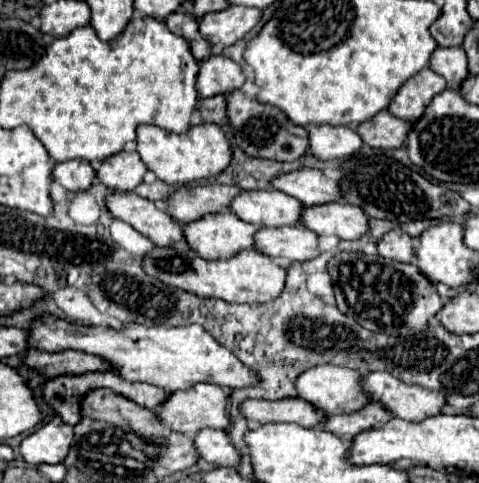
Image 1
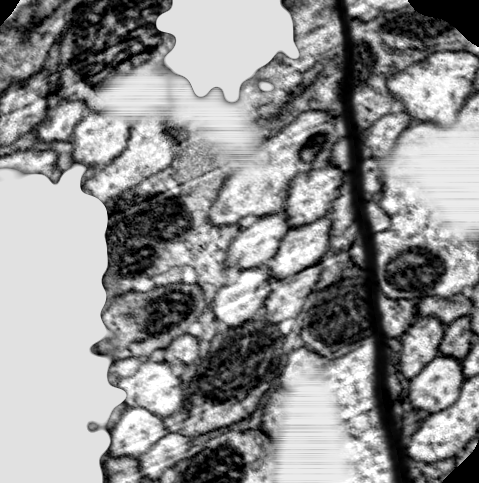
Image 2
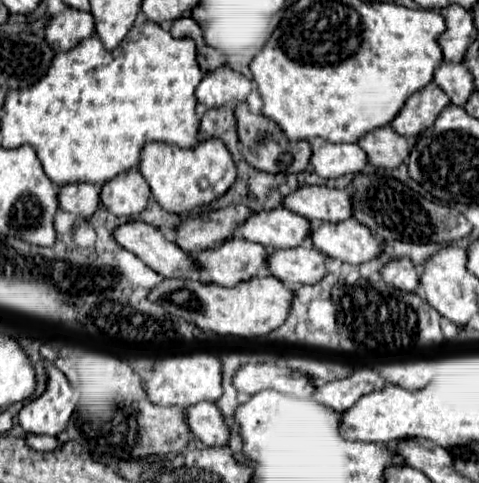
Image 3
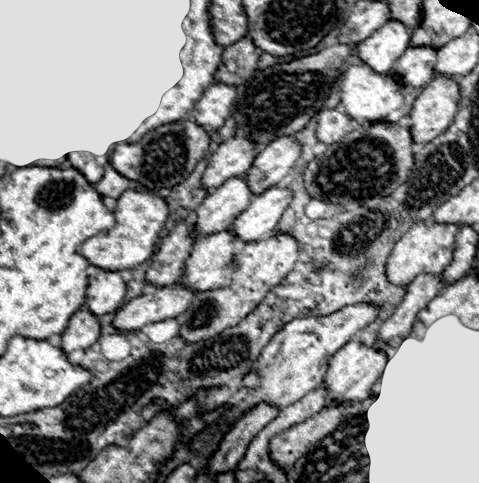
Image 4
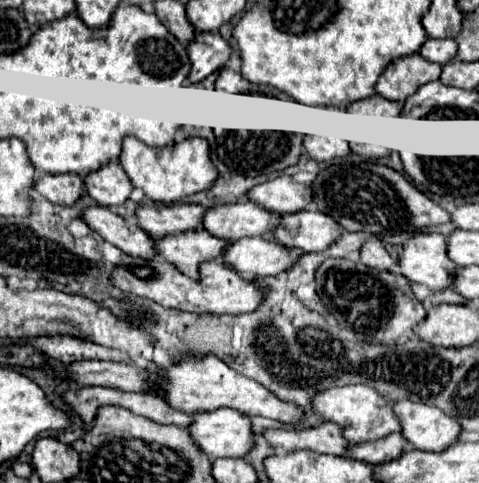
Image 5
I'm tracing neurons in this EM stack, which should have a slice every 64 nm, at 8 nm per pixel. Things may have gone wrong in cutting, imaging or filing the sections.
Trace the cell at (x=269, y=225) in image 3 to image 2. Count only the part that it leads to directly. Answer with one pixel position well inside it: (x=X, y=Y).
(x=302, y=248)

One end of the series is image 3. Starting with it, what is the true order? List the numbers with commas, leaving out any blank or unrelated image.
3, 1, 4, 5, 2

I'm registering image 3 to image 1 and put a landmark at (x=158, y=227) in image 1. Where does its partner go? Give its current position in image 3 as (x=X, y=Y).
(x=155, y=254)

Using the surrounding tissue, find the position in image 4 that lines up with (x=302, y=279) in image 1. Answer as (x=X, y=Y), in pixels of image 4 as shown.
(x=308, y=216)

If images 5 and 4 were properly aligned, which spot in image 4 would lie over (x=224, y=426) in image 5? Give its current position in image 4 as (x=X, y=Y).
(x=361, y=358)

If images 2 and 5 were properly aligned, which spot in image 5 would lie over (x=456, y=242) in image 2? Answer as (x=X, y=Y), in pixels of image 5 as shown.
(x=107, y=44)

